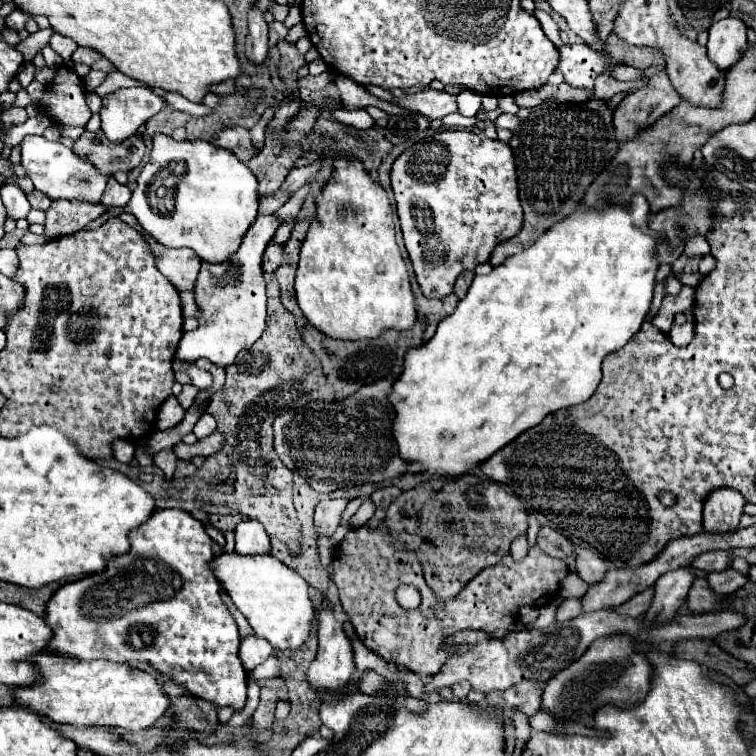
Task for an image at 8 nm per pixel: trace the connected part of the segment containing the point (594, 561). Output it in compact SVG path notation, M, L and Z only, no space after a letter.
M574 546L574 552L576 552L576 572L584 582L596 584L598 580L604 578L606 564L602 558L596 558L592 550L580 546Z

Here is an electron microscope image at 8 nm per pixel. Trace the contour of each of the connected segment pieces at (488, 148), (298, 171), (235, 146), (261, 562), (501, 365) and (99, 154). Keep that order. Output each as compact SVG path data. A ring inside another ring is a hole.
M444 130L404 150L392 166L392 190L404 244L410 254L416 280L428 298L444 298L454 290L456 278L486 262L496 244L512 238L522 228L518 178L514 156L506 142L480 138L470 130Z
M320 158L320 160L314 160L310 164L306 164L306 166L292 168L290 174L288 174L288 178L286 178L286 182L282 184L282 188L286 188L286 190L290 188L290 194L294 194L302 184L306 184L322 168L322 164L324 164L324 160Z
M236 126L236 128L226 128L226 130L218 132L216 138L212 140L212 144L220 146L220 148L232 150L232 152L234 152L240 160L244 160L244 162L252 160L252 156L258 154L258 150L254 148L254 144L252 144L252 140L250 140L250 130L240 128L240 126Z
M236 552L216 556L212 560L212 570L256 636L266 638L276 650L298 650L308 640L314 620L314 604L310 600L308 582L296 570L270 554L240 556Z
M634 194L628 204L620 204L620 206L588 208L582 204L572 216L568 216L568 218L560 220L560 224L554 224L552 228L548 228L548 232L544 232L544 236L540 236L530 248L506 258L500 266L492 268L490 274L476 276L468 294L458 302L456 310L438 324L432 340L420 348L412 348L406 354L404 372L394 382L394 388L390 394L390 402L396 408L396 420L394 420L392 432L396 438L400 456L408 462L420 462L424 474L434 476L436 472L446 472L450 476L460 476L468 468L484 462L488 456L492 456L492 452L506 446L510 440L514 440L524 430L540 424L546 414L586 402L600 384L602 358L610 352L620 350L638 332L638 328L644 324L644 320L650 312L654 286L656 286L656 272L660 266L658 256L656 256L656 244L660 240L664 240L660 236L660 232L654 232L648 226L650 216L652 216L650 204L644 194Z
M86 130L74 144L74 152L78 156L86 158L106 174L114 174L118 170L130 172L142 162L144 150L146 146L140 134L130 136L130 140L122 140L120 144L112 144L102 130L98 132Z

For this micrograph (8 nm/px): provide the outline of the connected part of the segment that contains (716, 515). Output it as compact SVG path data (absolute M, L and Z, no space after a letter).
M734 488L712 490L704 502L704 530L706 532L732 532L738 528L744 512L746 498Z

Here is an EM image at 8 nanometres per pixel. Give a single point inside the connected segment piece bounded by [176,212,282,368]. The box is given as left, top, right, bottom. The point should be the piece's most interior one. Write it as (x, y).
(231, 296)

